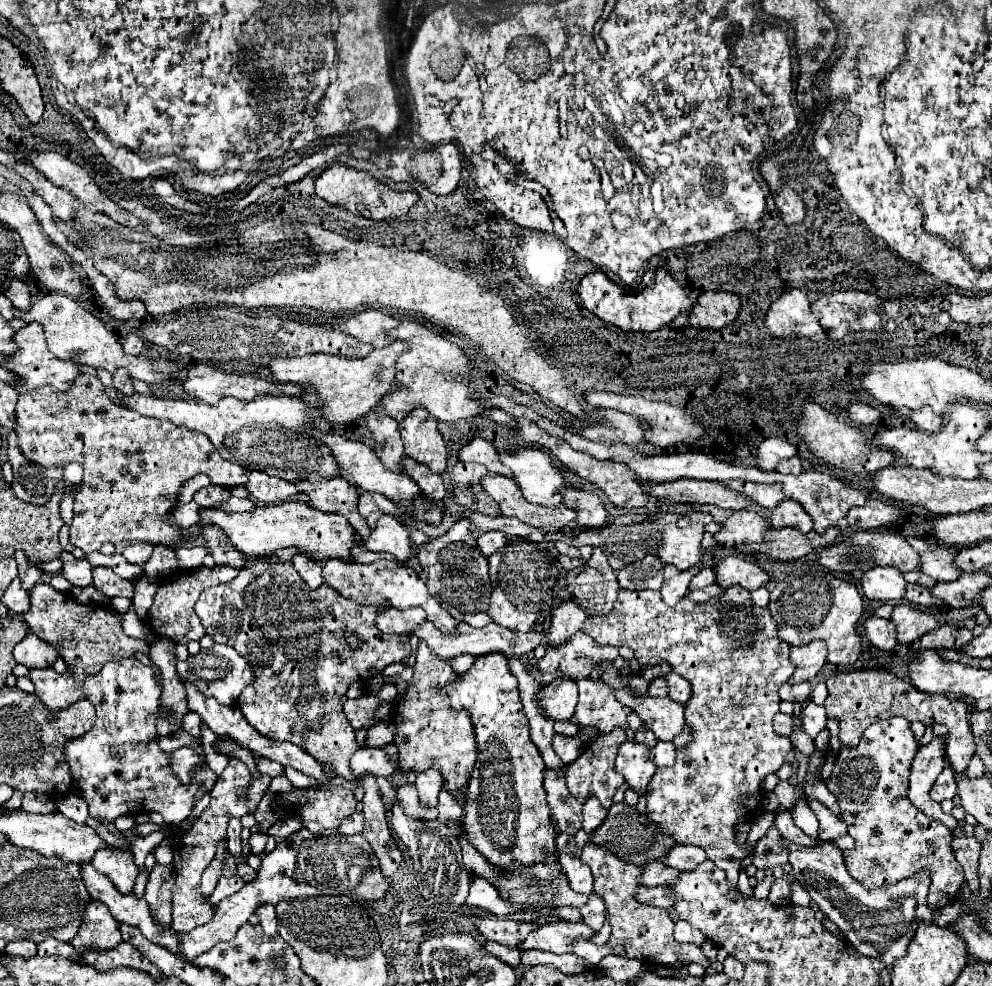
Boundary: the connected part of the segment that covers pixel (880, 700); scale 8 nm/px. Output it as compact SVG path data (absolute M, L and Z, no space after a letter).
M855 670L839 672L827 678L829 696L825 700L827 718L839 722L839 740L843 746L857 746L865 728L875 722L875 718L901 716L909 722L923 722L925 726L945 724L949 728L947 736L947 756L957 772L963 772L975 754L975 740L967 720L967 704L961 698L949 698L941 694L923 694L911 688L905 680L897 678L891 670Z

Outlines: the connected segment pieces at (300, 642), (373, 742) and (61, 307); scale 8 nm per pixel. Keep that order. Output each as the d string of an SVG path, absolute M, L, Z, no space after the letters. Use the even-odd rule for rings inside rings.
M261 560L249 562L241 568L235 580L207 588L195 604L195 612L201 618L205 632L215 642L233 646L255 672L257 680L253 686L237 698L237 708L243 712L247 722L271 740L291 742L317 760L333 764L337 774L345 780L355 780L349 772L349 758L359 750L359 746L355 742L355 730L341 712L341 696L345 696L353 682L367 682L373 676L379 676L385 666L401 662L411 654L409 636L383 634L377 630L375 616L381 610L385 610L385 606L357 606L327 584L311 590L289 562ZM355 628L363 628L363 648L357 650L349 648L349 642L343 636L345 632L355 632Z
M391 722L375 724L367 730L367 746L369 748L381 748L381 746L393 742L393 734L395 734L395 728Z
M47 294L42 297L37 304L31 306L29 312L19 312L15 310L15 318L23 320L23 322L39 322L45 330L45 340L47 340L47 348L59 358L59 360L75 360L79 364L85 364L85 366L93 366L93 368L105 368L109 372L115 372L117 368L125 368L129 372L131 378L137 378L137 380L143 380L147 384L167 384L167 382L173 382L177 384L179 378L185 378L181 374L185 374L181 368L183 364L181 362L173 362L169 360L165 366L161 366L157 360L147 360L143 356L131 356L131 354L125 354L121 344L119 344L119 338L109 332L103 322L99 318L95 318L93 314L87 310L81 302L72 298L67 298L63 294Z

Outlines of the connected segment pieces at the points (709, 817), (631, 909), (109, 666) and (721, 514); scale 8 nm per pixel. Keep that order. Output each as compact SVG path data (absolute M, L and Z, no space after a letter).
M731 586L725 590L721 598L715 598L705 604L697 604L687 596L677 606L667 606L661 600L661 594L655 590L619 590L619 598L615 608L607 616L587 616L573 602L563 602L551 612L553 624L547 634L539 634L535 630L527 634L517 634L509 628L503 628L495 622L477 630L465 622L457 624L457 632L453 636L443 634L433 624L419 624L411 634L419 640L427 642L429 650L439 658L455 658L461 654L483 656L489 652L503 652L505 656L521 656L525 652L533 652L539 644L557 646L567 642L575 632L589 634L597 644L603 646L629 646L633 650L633 658L641 666L657 666L667 662L673 672L681 678L689 680L693 686L693 696L685 708L685 720L693 728L693 742L677 750L677 762L671 768L657 768L655 776L647 788L647 816L655 822L661 832L673 836L679 844L695 844L707 852L707 858L717 864L727 874L729 888L737 890L737 878L741 870L741 860L747 856L747 848L739 848L735 844L737 824L755 812L761 804L761 782L767 774L777 772L787 752L791 750L791 742L785 736L775 734L773 716L779 712L779 696L777 690L789 676L795 672L793 662L789 660L789 644L779 640L775 620L769 608L761 608L753 604L751 592L741 586Z
M587 844L583 848L581 862L591 868L595 878L595 894L599 894L599 898L603 898L607 906L607 920L613 928L609 944L623 944L627 948L627 958L637 958L647 966L667 966L673 970L679 970L681 966L687 966L691 962L697 962L705 968L709 966L709 960L703 956L699 946L675 942L673 938L675 924L667 910L639 904L633 898L633 892L639 886L639 878L641 878L639 866L617 860L617 856L609 854L603 848L597 848L597 844Z
M134 656L131 658L113 658L107 661L99 674L89 676L85 682L79 682L71 676L71 672L57 674L51 668L30 669L29 678L35 684L35 696L45 704L49 712L61 712L69 708L69 704L75 704L77 700L89 700L97 710L95 726L83 734L81 738L73 738L63 746L65 762L69 764L69 772L73 778L75 788L81 792L81 798L89 806L89 814L93 818L105 816L109 822L113 822L119 816L127 814L145 814L145 812L159 812L165 818L165 824L177 826L181 824L195 806L195 794L197 790L205 788L205 792L211 792L211 788L217 782L217 776L211 768L193 768L193 782L181 784L177 776L173 776L173 770L169 770L169 754L165 754L157 740L157 728L155 720L161 710L161 690L163 684L155 680L155 670L149 666L143 666Z
M703 504L703 506L693 506L695 510L701 510L701 512L709 512L711 516L713 516L713 520L715 522L723 522L729 514L731 514L731 510L723 510L723 508L717 508L717 506L709 506L709 504Z

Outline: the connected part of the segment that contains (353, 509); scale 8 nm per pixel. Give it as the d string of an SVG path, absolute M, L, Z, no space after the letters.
M331 478L325 482L317 482L313 486L307 480L297 480L295 486L299 488L299 492L309 496L309 504L313 508L345 516L359 534L361 542L365 542L365 538L371 534L365 518L357 512L359 492L357 488L353 488L353 484L345 482L343 478Z

